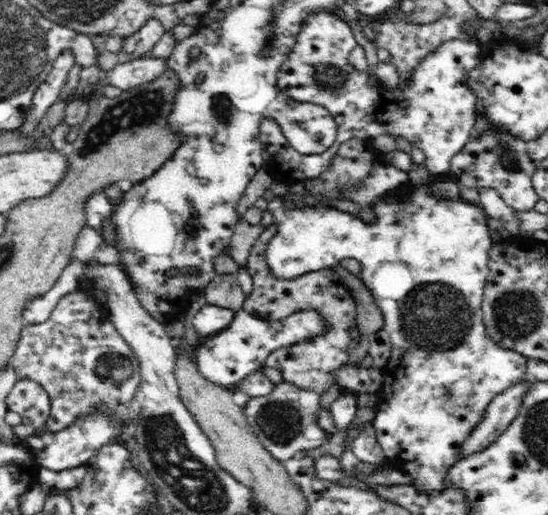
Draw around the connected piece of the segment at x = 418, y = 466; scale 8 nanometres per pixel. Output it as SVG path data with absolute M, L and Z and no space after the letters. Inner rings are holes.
M408 179L400 186L387 190L379 196L374 204L376 211L376 222L374 223L366 223L361 218L336 207L286 207L282 198L274 197L268 202L267 210L274 217L273 224L275 225L276 234L269 240L264 254L270 272L273 272L273 275L281 279L293 279L304 275L306 272L331 268L342 258L356 258L362 265L360 276L384 315L383 329L388 333L391 340L391 355L382 368L384 375L379 391L380 402L376 408L372 424L376 429L378 444L384 451L389 466L401 469L402 474L409 473L415 479L415 484L417 484L414 488L417 488L424 495L442 492L448 488L448 469L452 468L456 463L463 440L467 438L470 431L474 430L476 423L483 418L487 404L507 388L528 378L525 369L528 358L494 342L492 337L488 335L484 324L484 313L481 306L484 300L485 284L489 275L489 250L496 243L491 234L494 225L480 203L469 202L462 197L448 198L444 197L444 195L438 195L438 193L434 193L434 183L435 179L427 183L411 184Z

